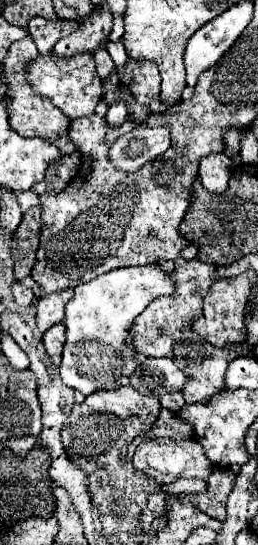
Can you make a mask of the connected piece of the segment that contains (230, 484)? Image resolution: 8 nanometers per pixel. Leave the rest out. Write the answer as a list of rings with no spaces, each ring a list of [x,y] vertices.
[[[216,468],[210,474],[210,478],[206,480],[208,482],[206,492],[202,492],[202,494],[182,494],[180,498],[186,500],[186,502],[192,502],[192,506],[202,510],[204,514],[224,522],[226,520],[226,500],[228,500],[228,494],[234,488],[234,478],[236,478],[236,474],[230,472],[228,468]]]

